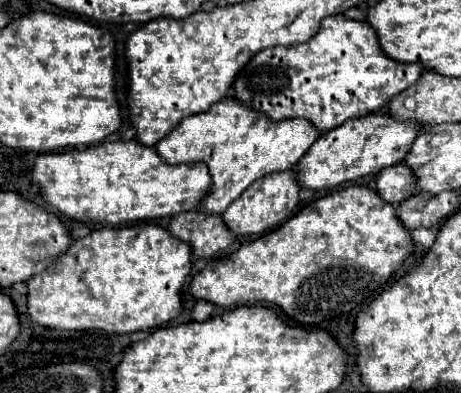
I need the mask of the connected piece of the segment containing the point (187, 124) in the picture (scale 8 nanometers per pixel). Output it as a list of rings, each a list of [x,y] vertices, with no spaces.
[[[225,97],[209,107],[209,111],[185,117],[169,137],[163,137],[157,143],[157,151],[167,163],[207,163],[213,185],[197,211],[223,213],[229,203],[235,201],[255,179],[267,173],[293,169],[311,149],[317,137],[321,137],[321,131],[317,131],[311,121],[271,121],[265,113],[259,113],[239,99]]]

